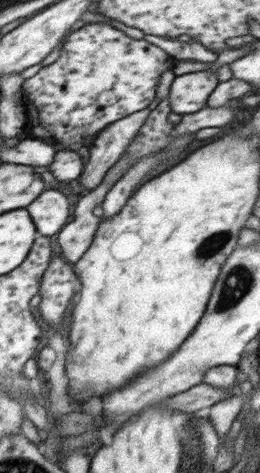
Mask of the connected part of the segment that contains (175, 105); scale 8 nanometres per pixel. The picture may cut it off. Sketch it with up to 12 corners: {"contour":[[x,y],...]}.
{"contour":[[218,57],[202,72],[176,75],[169,89],[172,112],[207,106],[218,86]]}

